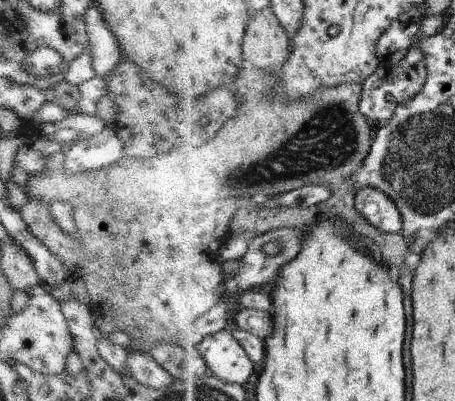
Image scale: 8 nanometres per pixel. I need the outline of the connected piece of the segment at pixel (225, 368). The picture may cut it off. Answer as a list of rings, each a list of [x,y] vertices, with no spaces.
[[[233,328],[218,332],[197,347],[210,371],[226,383],[244,385],[256,371],[247,349],[240,345]]]

